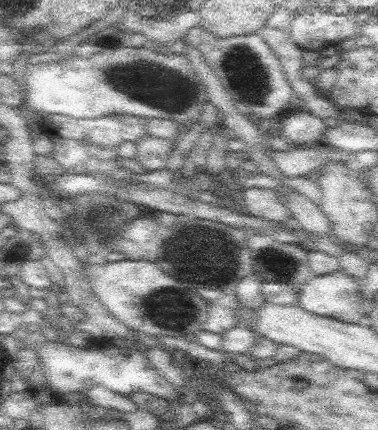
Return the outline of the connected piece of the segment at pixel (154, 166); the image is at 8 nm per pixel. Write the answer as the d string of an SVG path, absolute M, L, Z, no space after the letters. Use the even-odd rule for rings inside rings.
M150 134L137 142L137 155L133 158L140 162L147 172L166 169L175 144L176 140L154 137Z

